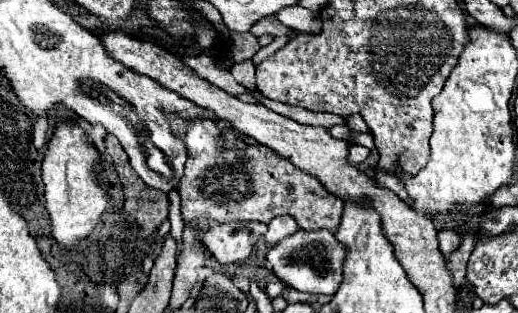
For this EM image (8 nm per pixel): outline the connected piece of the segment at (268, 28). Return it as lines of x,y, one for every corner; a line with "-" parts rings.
269,16
269,18
263,18
259,20
257,24
251,26
251,34
253,36
261,36
261,34
271,34
271,36
293,36
293,30
289,30
287,26
283,26
275,16

